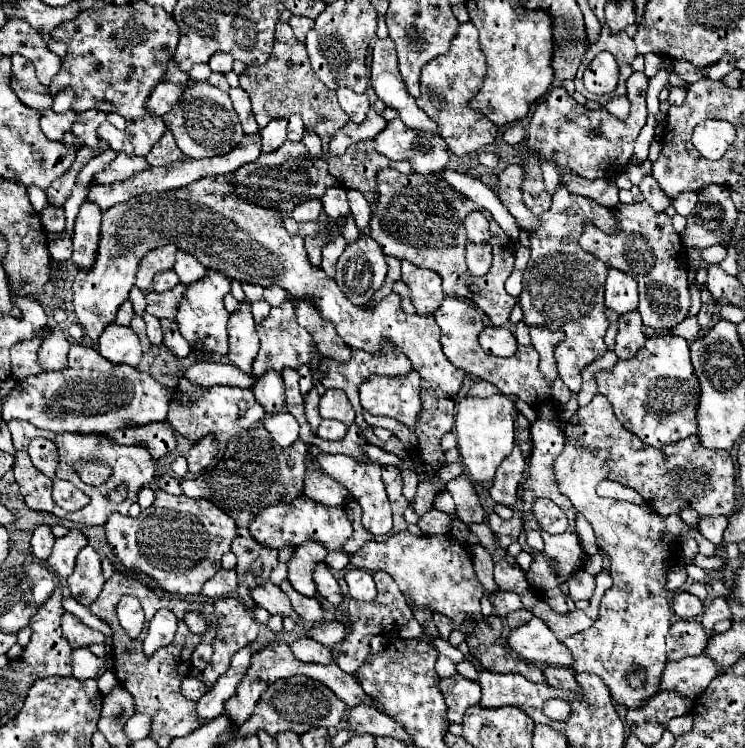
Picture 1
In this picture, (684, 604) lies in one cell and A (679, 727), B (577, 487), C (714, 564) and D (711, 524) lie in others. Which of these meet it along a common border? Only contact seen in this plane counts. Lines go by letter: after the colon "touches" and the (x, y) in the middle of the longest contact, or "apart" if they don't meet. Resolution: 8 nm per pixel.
A: apart
B: touches (670, 603)
C: apart
D: apart

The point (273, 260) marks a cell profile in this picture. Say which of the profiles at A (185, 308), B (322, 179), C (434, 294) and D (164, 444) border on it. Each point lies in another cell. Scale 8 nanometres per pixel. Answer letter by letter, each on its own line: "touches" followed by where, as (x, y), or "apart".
A: touches (220, 273)
B: touches (250, 202)
C: touches (423, 315)
D: apart

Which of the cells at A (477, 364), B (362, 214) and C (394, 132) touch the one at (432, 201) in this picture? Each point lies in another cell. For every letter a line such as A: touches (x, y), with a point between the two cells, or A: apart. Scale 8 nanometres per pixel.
A: touches (459, 297)
B: touches (370, 220)
C: touches (425, 173)

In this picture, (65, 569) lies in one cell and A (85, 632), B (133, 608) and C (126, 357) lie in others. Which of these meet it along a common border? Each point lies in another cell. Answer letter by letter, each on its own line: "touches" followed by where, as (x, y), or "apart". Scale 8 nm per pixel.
A: apart
B: apart
C: apart

